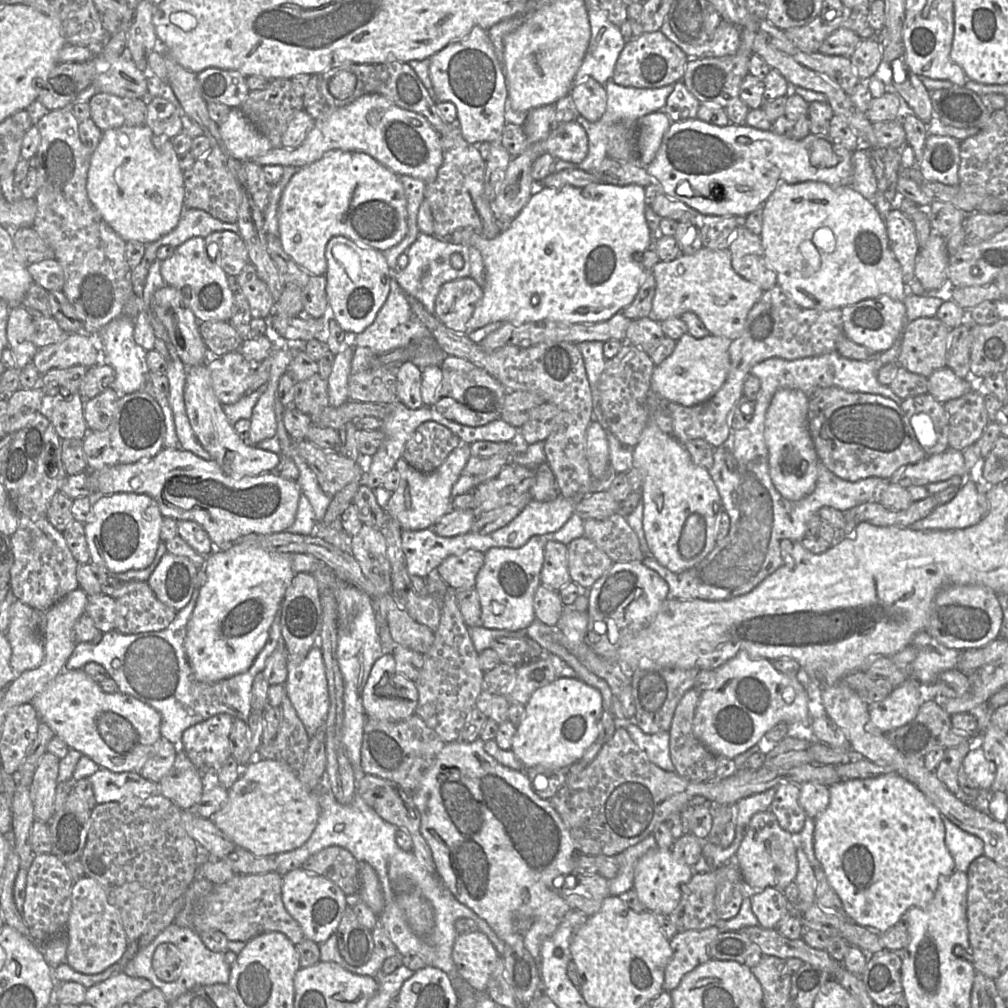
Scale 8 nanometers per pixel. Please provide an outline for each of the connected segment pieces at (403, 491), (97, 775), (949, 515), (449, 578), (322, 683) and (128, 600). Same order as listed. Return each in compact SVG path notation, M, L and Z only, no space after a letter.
M461 443L448 455L442 465L430 474L423 474L415 470L400 458L395 465L395 469L400 475L399 485L390 496L385 512L399 522L403 531L433 528L442 516L452 510L452 488L463 474L470 457L469 445Z
M100 768L88 779L92 786L96 804L121 801L122 799L135 796L146 798L159 793L159 785L143 778L138 772L115 773L107 769Z
M966 478L963 486L958 488L959 491L952 501L936 506L926 517L906 528L919 531L956 530L978 524L983 517L976 482Z
M467 550L447 557L437 571L450 588L456 591L468 590L475 587L476 575L483 563L484 553Z
M314 646L299 664L288 661L287 670L287 680L284 683L285 694L289 697L307 734L311 738L320 729L323 729L330 706L328 683L321 649Z
M147 582L124 583L115 601L114 630L127 635L164 630L177 613L157 599Z

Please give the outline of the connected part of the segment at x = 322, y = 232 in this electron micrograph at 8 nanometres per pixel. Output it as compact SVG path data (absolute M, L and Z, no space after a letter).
M331 150L295 172L284 188L278 210L278 237L282 248L303 270L325 275L325 248L334 236L343 236L360 246L385 251L407 234L407 200L399 176L363 152Z

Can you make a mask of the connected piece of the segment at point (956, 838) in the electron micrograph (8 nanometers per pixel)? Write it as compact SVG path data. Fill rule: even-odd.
M942 818L945 827L945 845L953 858L955 869L967 873L976 858L983 855L983 841Z

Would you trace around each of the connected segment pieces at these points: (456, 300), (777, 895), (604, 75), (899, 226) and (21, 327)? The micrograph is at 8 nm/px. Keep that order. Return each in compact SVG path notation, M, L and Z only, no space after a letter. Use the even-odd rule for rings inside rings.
M470 276L446 282L435 300L435 316L447 328L466 333L467 322L482 296L483 287Z
M767 887L763 891L750 891L751 909L758 920L758 926L776 929L778 924L789 915L789 902L783 891Z
M586 3L586 7L591 38L573 86L590 78L605 85L612 80L615 64L627 41L620 28L608 20L606 11L591 3Z
M893 209L884 219L890 248L899 262L904 283L915 278L915 260L919 246L911 217Z
M23 304L10 308L6 328L7 347L12 351L16 367L19 369L33 362L39 349L31 341L33 319L32 314Z

